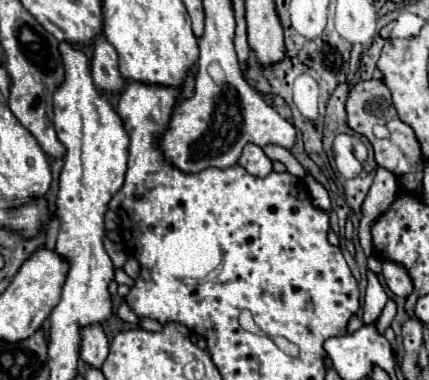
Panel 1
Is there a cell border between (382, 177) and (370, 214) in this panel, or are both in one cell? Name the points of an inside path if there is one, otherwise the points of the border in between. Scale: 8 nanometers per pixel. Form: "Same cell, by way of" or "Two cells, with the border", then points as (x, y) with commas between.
Same cell, by way of (377, 182)

